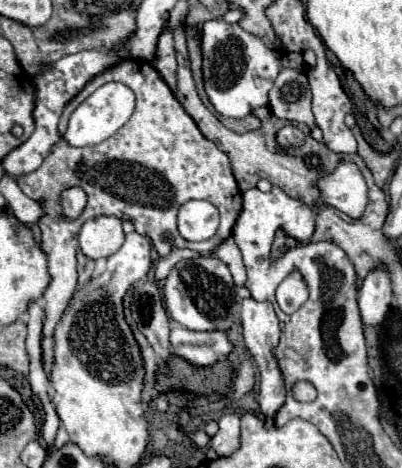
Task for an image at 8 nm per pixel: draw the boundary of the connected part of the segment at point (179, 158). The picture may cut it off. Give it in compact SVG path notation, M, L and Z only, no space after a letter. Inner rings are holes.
M123 59L113 67L105 69L103 73L95 75L77 95L87 95L87 91L93 91L109 81L119 81L137 95L137 107L127 125L123 125L113 137L91 147L71 147L65 139L59 139L39 169L17 179L21 191L27 197L35 201L43 199L41 207L45 211L39 227L43 231L41 247L47 253L51 273L51 283L43 295L47 311L47 319L43 325L43 361L47 373L53 365L53 329L59 323L77 287L77 237L81 225L89 217L115 215L123 221L131 221L139 235L151 239L159 257L167 257L171 253L171 243L163 239L165 231L171 231L175 247L193 249L199 251L203 257L209 257L219 243L231 237L243 205L239 185L229 167L229 157L219 151L215 143L203 137L203 133L199 131L191 115L187 115L187 111L175 99L167 83L159 79L159 73L151 65L151 61ZM67 187L81 187L87 195L87 205L83 213L73 221L63 219L61 215L61 193L67 191ZM189 199L205 199L219 209L221 225L219 233L213 239L191 243L179 235L177 211Z

